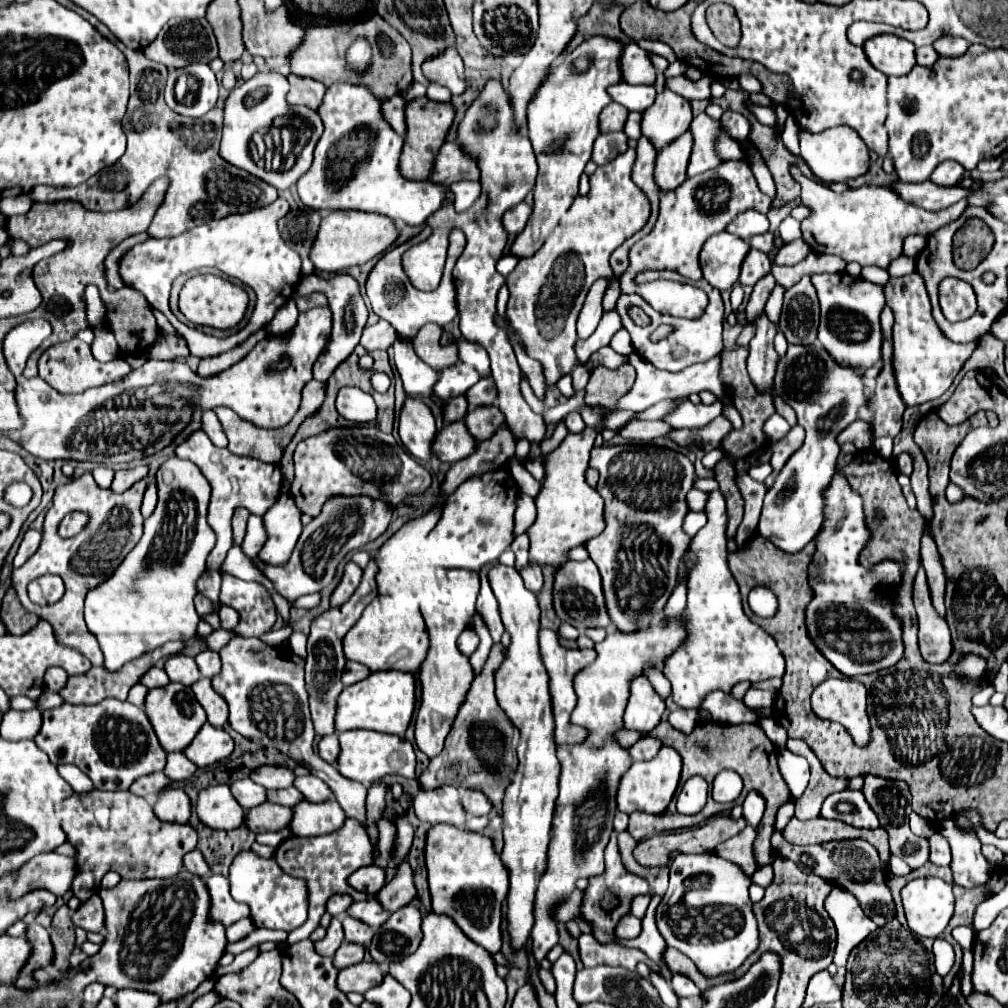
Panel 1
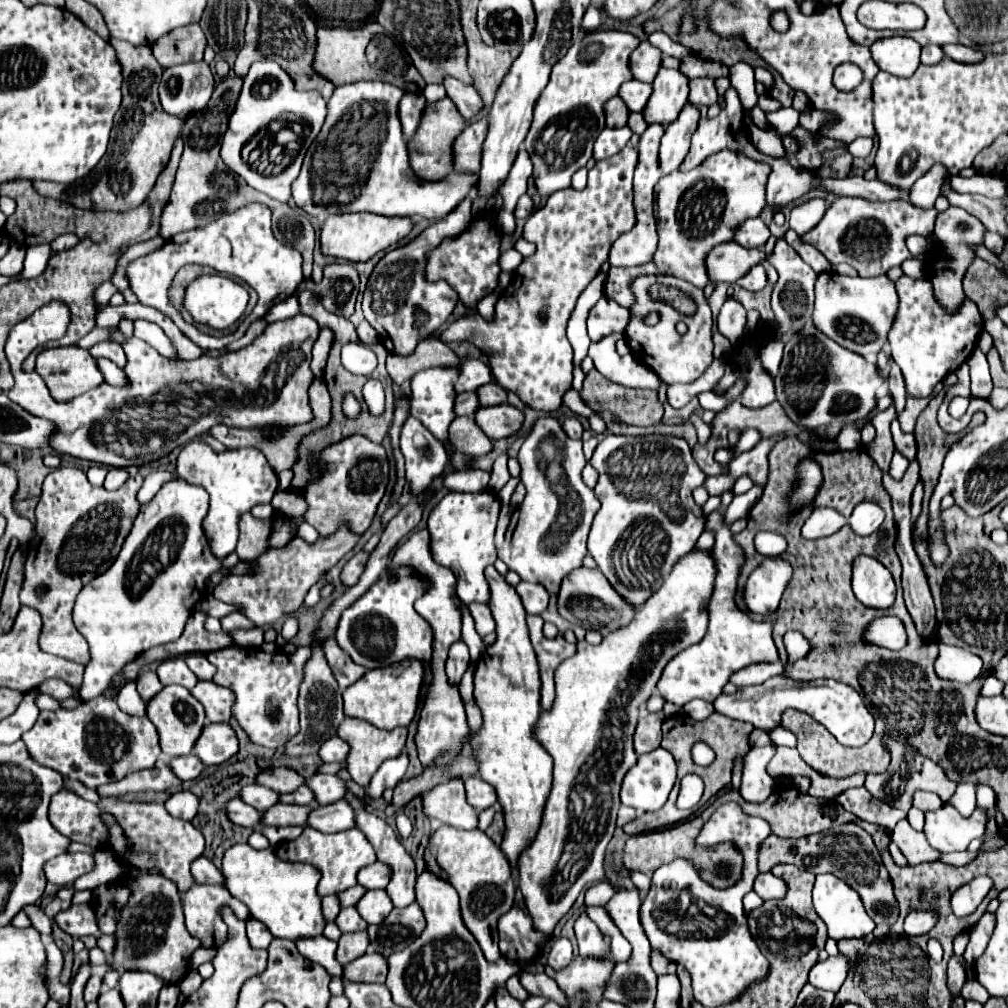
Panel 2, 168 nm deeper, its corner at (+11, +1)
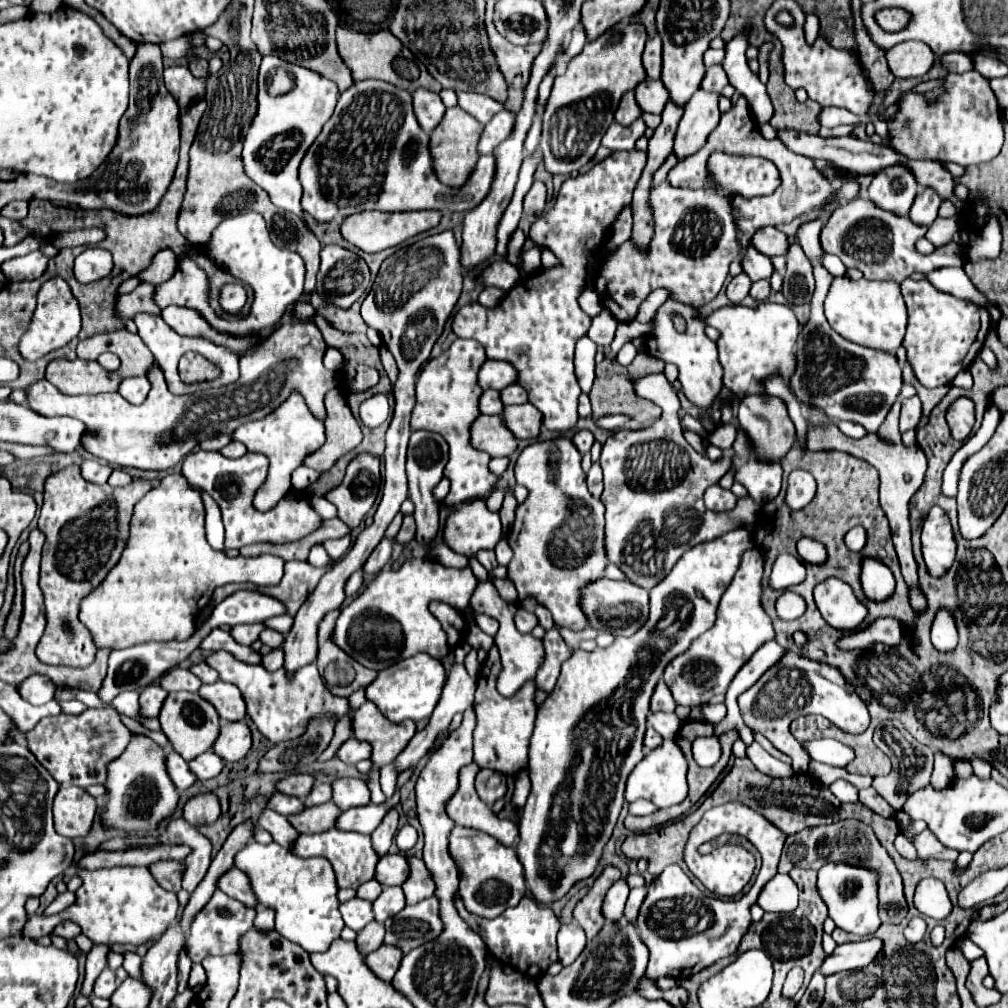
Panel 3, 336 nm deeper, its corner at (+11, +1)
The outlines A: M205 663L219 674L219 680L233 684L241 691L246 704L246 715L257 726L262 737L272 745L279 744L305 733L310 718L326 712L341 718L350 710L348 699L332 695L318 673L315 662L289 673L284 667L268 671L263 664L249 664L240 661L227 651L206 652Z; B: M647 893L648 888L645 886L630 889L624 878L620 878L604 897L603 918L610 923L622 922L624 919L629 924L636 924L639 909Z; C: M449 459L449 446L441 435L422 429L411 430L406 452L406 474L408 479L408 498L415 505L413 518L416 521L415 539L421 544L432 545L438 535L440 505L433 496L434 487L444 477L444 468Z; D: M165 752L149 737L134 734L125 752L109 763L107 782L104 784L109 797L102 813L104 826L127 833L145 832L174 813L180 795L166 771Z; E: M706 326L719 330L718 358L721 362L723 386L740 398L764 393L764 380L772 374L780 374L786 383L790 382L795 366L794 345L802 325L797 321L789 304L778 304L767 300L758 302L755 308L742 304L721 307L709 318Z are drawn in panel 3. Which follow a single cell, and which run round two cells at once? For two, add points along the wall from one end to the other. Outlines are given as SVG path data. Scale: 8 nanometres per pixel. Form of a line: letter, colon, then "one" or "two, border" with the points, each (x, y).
A: one
B: two, border (630, 889), (623, 907), (623, 918)
C: one
D: one
E: one

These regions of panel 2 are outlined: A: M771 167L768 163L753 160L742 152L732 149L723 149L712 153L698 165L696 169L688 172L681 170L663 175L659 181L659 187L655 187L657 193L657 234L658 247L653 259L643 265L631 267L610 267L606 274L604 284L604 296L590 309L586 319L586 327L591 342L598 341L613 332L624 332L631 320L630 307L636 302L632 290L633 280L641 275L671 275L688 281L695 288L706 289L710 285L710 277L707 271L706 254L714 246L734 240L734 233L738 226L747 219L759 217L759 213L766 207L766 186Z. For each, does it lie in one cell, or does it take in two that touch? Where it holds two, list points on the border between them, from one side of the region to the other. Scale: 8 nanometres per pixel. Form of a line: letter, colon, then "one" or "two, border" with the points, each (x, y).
A: two, border (604, 296), (617, 303), (629, 309)

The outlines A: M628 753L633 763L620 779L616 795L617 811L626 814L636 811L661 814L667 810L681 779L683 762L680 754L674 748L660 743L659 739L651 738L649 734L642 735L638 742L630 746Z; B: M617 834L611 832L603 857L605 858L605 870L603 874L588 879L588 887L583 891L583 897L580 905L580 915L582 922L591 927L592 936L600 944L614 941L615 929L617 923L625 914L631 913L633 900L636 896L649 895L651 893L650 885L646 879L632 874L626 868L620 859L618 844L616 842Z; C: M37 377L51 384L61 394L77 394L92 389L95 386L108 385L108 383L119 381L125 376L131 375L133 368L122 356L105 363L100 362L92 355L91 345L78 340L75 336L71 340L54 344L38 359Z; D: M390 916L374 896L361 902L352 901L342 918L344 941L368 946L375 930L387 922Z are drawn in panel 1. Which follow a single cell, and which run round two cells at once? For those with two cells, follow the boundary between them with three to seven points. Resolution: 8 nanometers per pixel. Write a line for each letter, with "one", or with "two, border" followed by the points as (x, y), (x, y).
A: two, border (662, 744), (654, 757), (633, 761)
B: one
C: one
D: two, border (346, 915), (363, 921), (374, 931)

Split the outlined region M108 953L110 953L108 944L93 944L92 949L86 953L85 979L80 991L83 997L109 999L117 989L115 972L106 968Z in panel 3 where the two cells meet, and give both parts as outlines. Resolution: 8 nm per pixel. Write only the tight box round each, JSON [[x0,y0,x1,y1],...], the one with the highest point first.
[[80,944,110,997],[92,969,118,999]]

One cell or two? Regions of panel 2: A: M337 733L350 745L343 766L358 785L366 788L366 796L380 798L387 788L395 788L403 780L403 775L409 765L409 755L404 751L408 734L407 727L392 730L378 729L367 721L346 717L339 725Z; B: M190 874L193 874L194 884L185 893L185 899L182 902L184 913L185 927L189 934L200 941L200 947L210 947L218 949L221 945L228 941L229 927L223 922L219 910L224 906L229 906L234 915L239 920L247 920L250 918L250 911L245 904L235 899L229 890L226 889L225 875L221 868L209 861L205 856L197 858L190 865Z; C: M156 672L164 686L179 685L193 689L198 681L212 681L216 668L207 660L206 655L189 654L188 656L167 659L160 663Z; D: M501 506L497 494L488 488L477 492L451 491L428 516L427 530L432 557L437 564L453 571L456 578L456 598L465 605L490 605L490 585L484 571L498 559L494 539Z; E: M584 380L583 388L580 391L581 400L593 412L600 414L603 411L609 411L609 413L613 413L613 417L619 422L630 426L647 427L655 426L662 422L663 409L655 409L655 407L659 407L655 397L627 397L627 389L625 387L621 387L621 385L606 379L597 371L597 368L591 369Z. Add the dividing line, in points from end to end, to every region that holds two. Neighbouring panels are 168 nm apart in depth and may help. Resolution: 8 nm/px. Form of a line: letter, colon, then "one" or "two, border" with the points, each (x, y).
A: two, border (403, 750), (396, 756), (388, 758), (372, 775), (368, 785), (365, 787)
B: two, border (196, 884), (211, 883), (225, 886)
C: two, border (183, 657), (186, 666), (199, 679)
D: one
E: one

